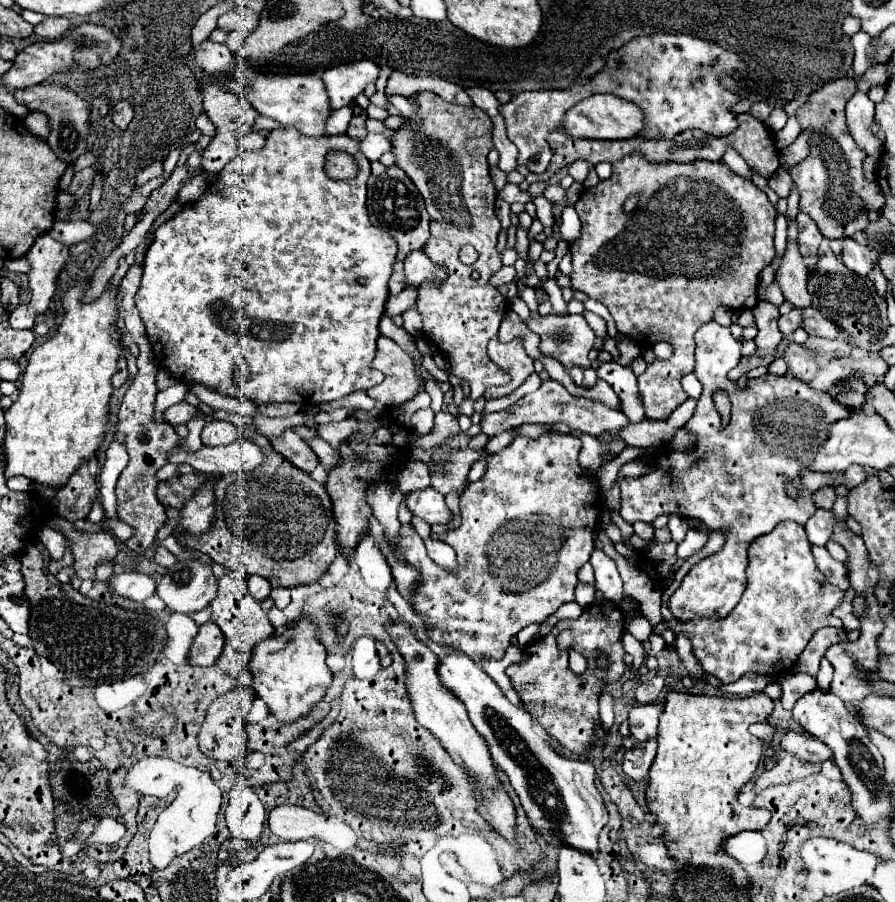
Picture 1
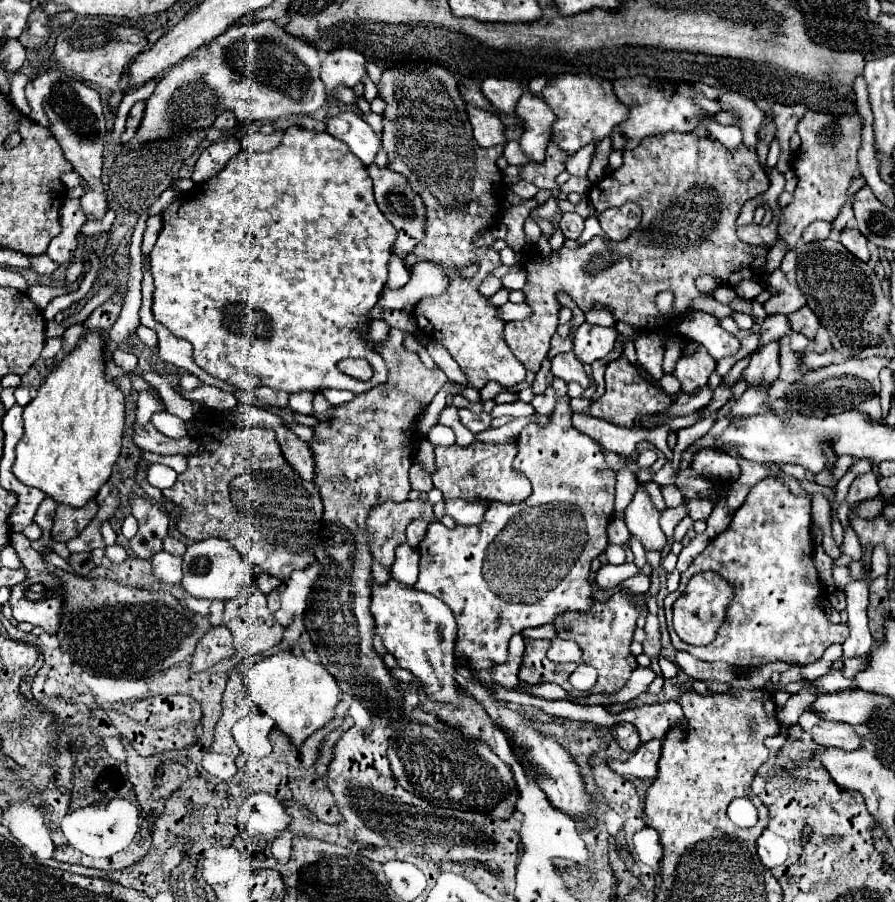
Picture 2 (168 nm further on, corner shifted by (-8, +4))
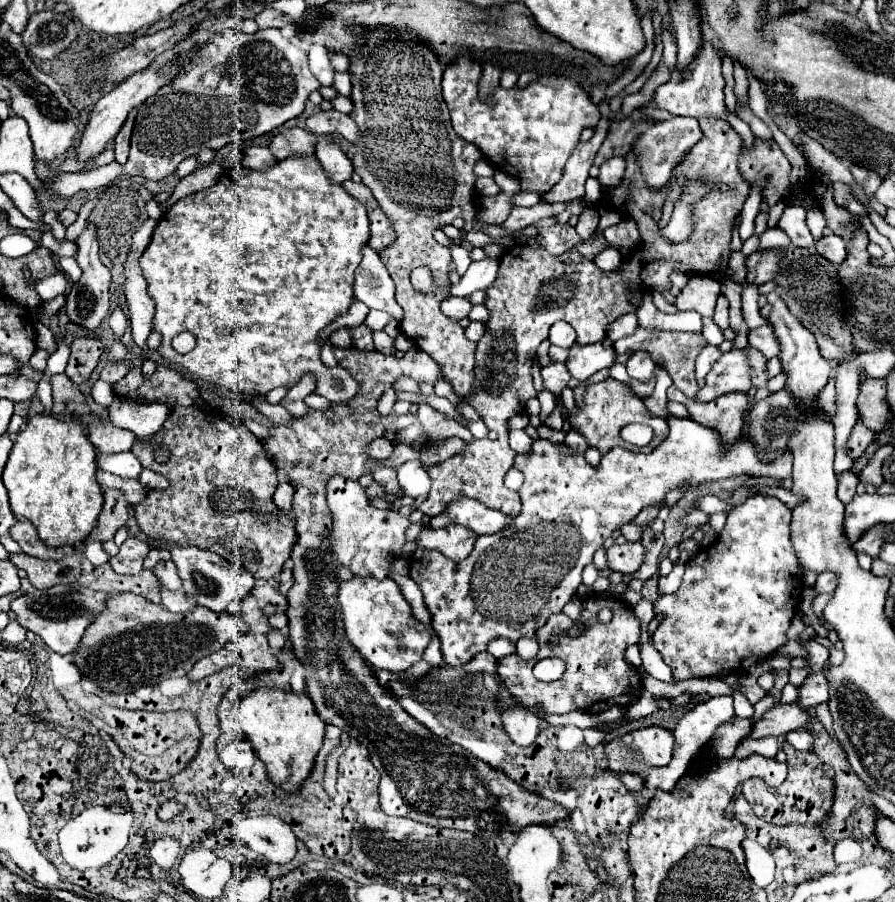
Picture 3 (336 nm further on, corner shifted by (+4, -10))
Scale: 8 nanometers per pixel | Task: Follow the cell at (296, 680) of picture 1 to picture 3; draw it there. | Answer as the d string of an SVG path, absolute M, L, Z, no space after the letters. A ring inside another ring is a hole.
M256 688L246 692L234 716L246 738L254 744L260 760L266 764L270 780L282 790L298 790L306 774L310 774L314 758L322 748L324 720L318 716L312 698L306 692L292 692L282 688Z

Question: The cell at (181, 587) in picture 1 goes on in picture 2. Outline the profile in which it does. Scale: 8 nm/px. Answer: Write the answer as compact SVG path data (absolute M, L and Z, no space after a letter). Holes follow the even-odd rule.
M208 538L190 544L184 552L182 586L194 598L206 598L206 600L234 598L252 578L254 578L254 566L234 546L230 546L228 540Z

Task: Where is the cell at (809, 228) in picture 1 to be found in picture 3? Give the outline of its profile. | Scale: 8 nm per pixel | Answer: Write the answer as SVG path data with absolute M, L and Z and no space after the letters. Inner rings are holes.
M802 208L786 210L778 224L790 236L792 246L812 248L816 244L816 240L812 238L812 234L810 234L810 230L806 226L806 210L802 210Z

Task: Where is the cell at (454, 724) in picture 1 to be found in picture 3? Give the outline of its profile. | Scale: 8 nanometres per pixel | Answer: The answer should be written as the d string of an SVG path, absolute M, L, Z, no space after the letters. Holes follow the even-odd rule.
M356 576L348 582L340 582L338 602L342 606L344 630L348 640L372 664L372 668L400 674L420 662L424 650L432 642L430 628L414 618L412 606L402 596L398 584L390 578L372 580Z

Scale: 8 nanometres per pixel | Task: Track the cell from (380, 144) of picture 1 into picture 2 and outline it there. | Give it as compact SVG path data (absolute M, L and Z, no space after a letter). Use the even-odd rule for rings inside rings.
M340 112L326 122L326 132L342 142L362 160L362 164L370 166L374 162L376 152L380 150L380 138L374 130L354 112Z

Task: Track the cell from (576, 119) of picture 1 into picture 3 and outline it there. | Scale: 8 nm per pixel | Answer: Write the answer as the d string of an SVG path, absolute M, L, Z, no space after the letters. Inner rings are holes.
M458 58L454 66L444 70L442 90L456 134L476 144L500 170L520 178L522 190L538 194L550 190L562 178L564 164L580 142L580 132L598 124L596 104L576 82L550 76L528 84L524 90L516 86L510 90L498 88L488 102L482 102L476 98L480 74L482 68L470 58Z

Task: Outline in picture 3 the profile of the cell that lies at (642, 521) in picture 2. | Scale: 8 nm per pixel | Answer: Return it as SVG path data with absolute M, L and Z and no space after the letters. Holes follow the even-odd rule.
M640 540L614 544L612 548L608 548L608 562L614 572L634 574L644 564L644 558L646 558L646 548L642 546Z

